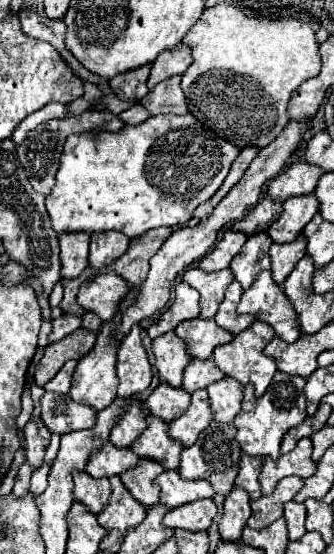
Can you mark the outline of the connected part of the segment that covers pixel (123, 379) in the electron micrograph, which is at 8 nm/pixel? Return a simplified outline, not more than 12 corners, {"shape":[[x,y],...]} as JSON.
{"shape":[[139,325],[119,343],[119,397],[149,387],[153,373]]}

